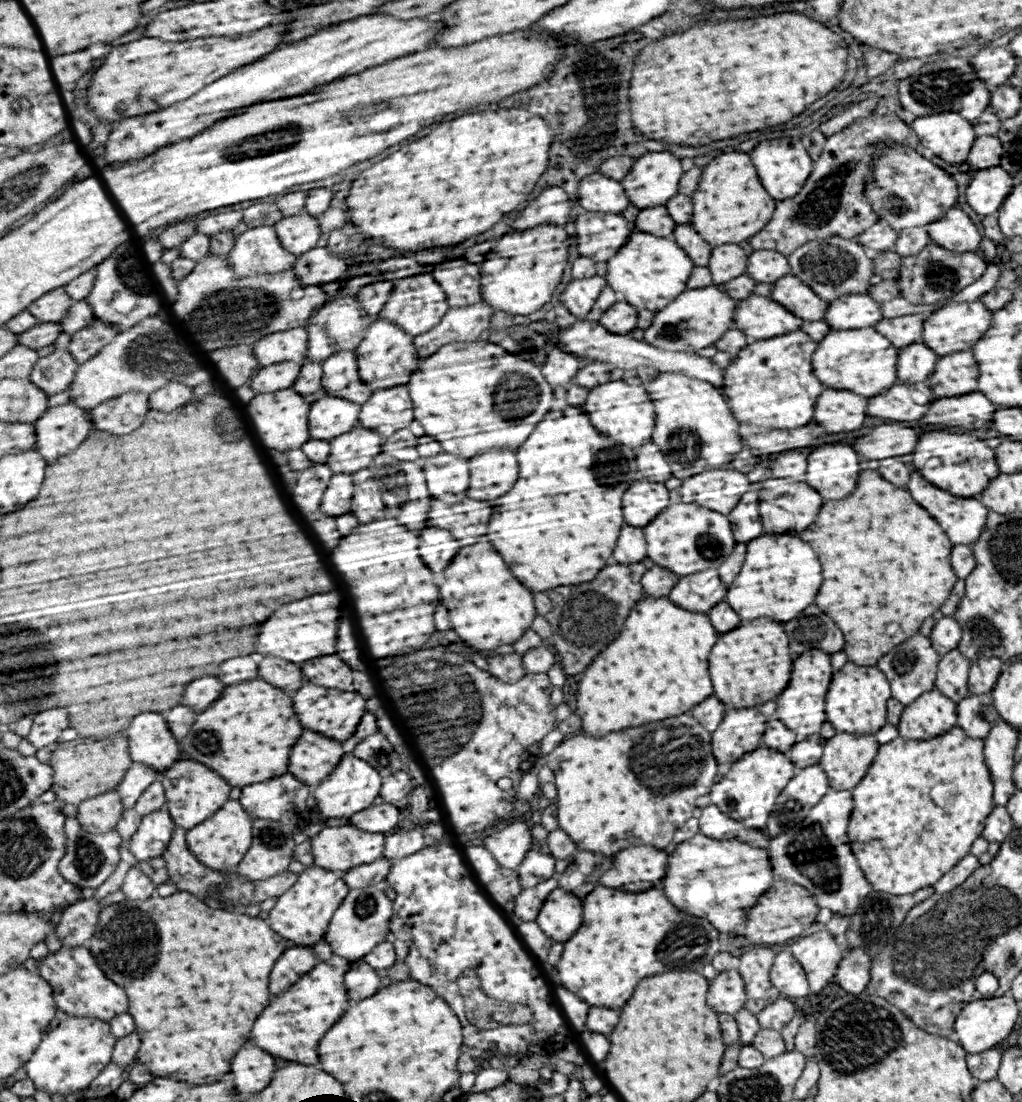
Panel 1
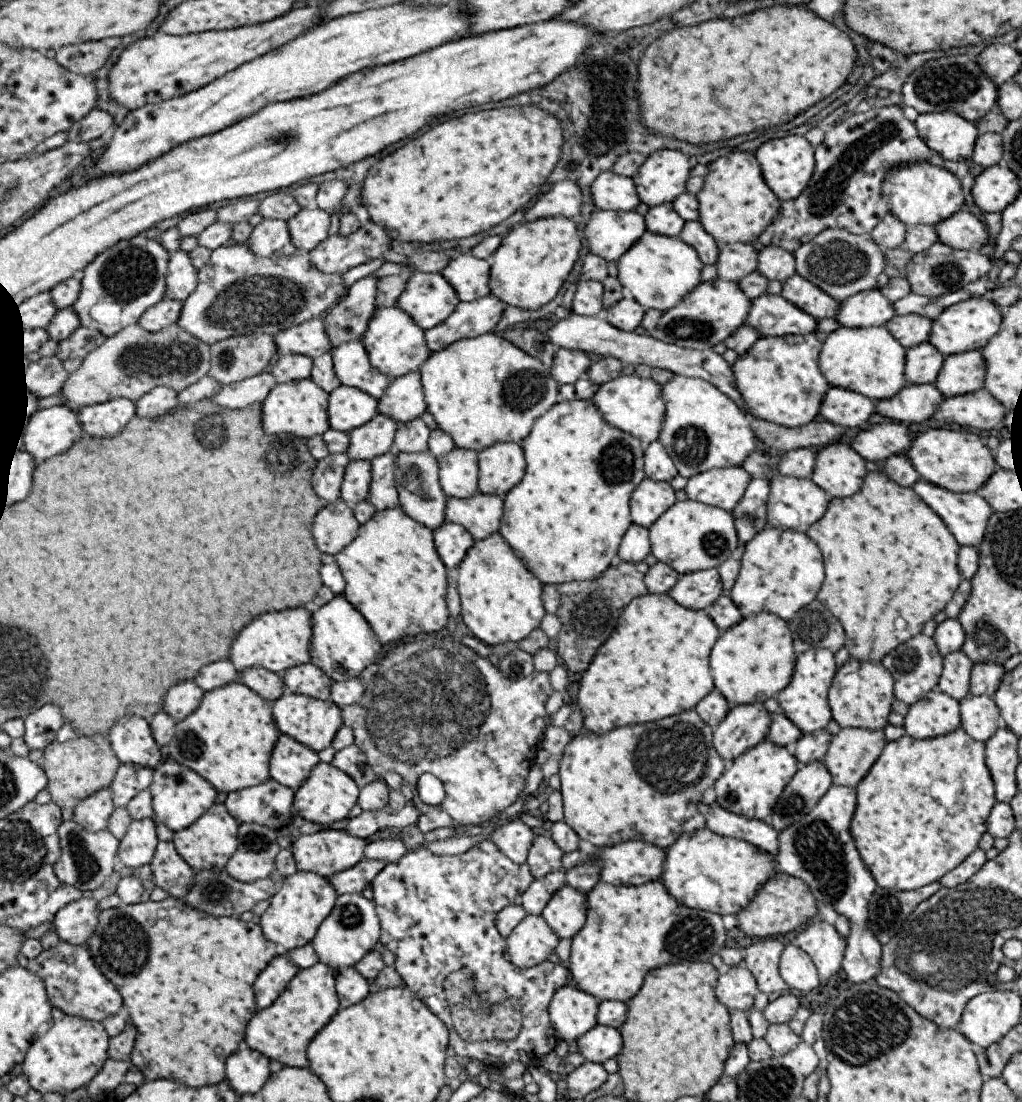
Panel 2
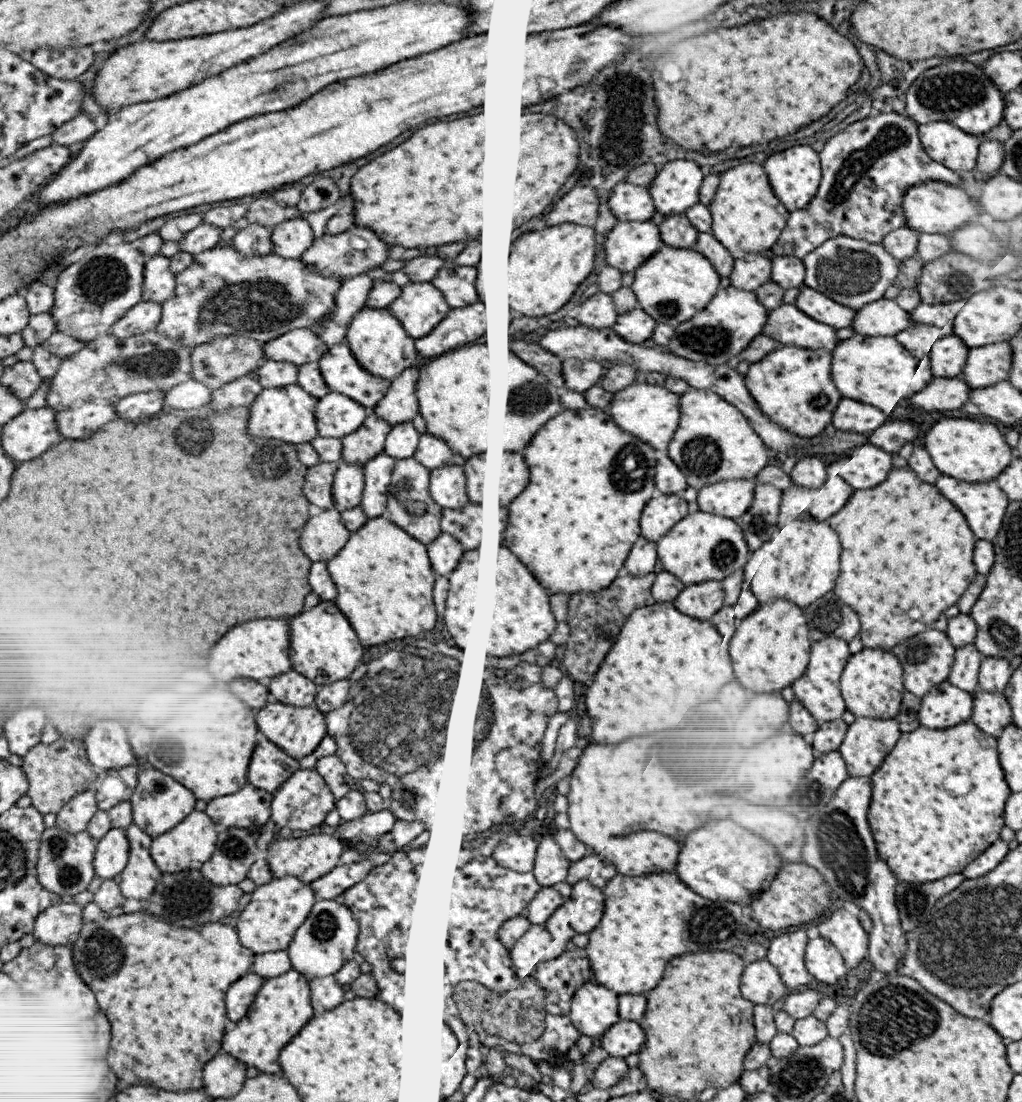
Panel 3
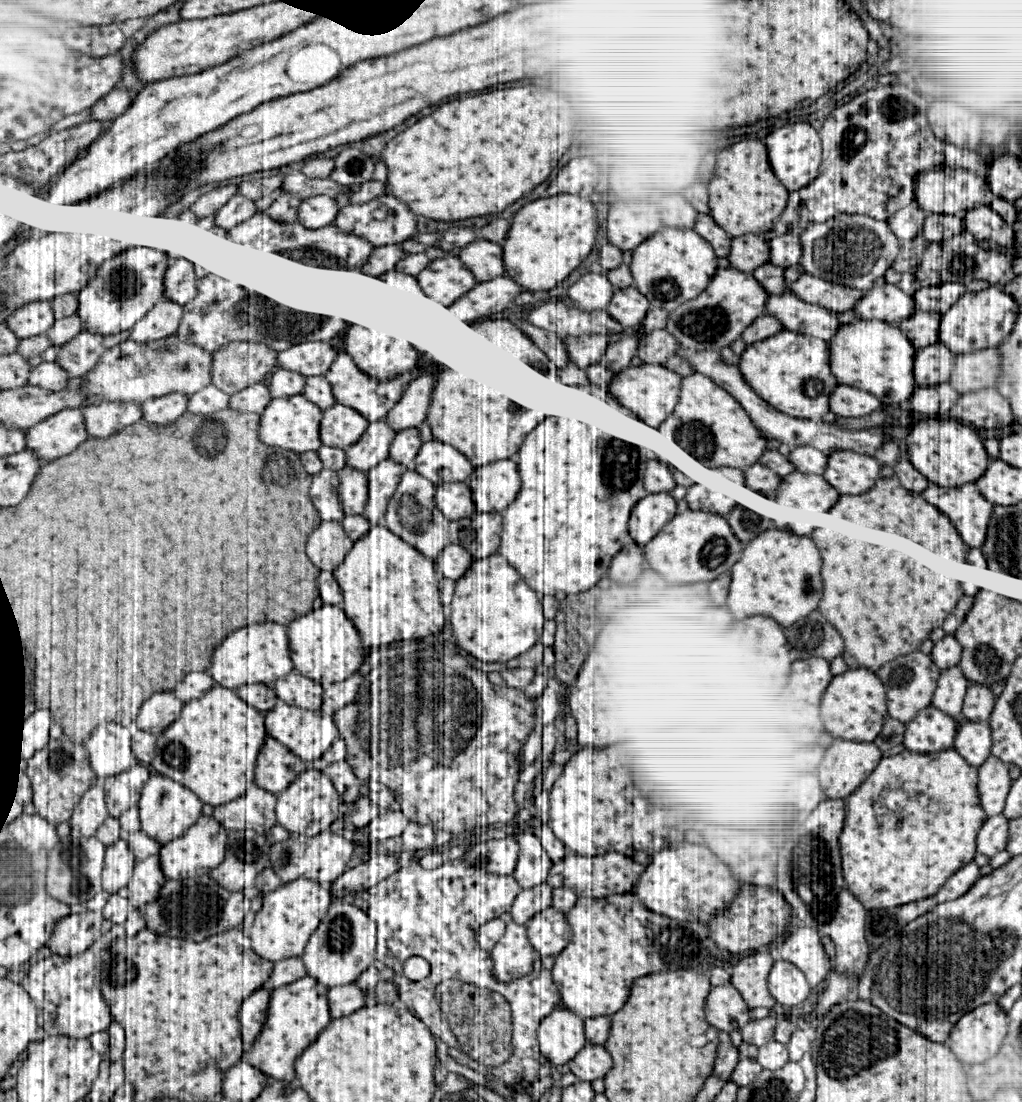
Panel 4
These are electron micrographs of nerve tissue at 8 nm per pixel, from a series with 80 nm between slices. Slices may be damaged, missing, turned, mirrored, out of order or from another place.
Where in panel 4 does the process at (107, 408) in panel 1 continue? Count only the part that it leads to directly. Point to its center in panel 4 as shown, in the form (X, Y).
(104, 420)

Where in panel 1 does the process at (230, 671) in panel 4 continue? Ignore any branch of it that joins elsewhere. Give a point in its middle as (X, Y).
(302, 632)

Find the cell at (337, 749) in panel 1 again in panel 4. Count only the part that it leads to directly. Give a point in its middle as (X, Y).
(278, 768)

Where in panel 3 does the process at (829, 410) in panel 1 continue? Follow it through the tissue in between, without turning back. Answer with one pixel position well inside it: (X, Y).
(851, 417)

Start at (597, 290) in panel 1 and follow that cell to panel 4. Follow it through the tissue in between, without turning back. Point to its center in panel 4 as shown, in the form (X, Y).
(594, 292)

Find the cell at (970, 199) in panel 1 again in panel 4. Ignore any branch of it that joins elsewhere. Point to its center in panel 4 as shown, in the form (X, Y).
(1006, 178)

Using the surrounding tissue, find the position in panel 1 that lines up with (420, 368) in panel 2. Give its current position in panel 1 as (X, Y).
(410, 373)

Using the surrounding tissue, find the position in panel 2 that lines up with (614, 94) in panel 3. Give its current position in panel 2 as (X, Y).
(602, 83)

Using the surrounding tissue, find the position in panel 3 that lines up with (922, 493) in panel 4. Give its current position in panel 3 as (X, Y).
(939, 488)

